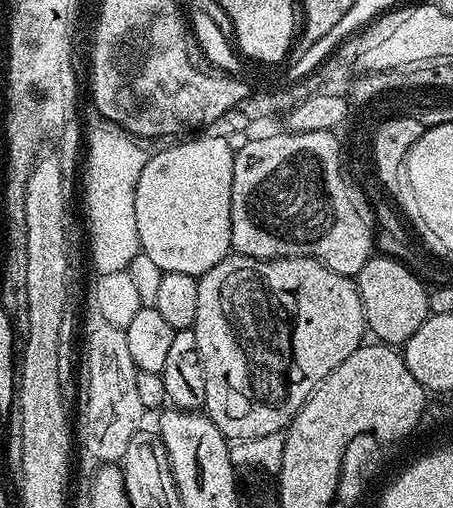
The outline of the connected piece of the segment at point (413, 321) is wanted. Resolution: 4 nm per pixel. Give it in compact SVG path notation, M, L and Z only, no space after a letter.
M373 257L355 276L356 288L362 297L364 321L369 332L385 345L402 345L428 320L429 288L414 276L408 265L397 258Z

